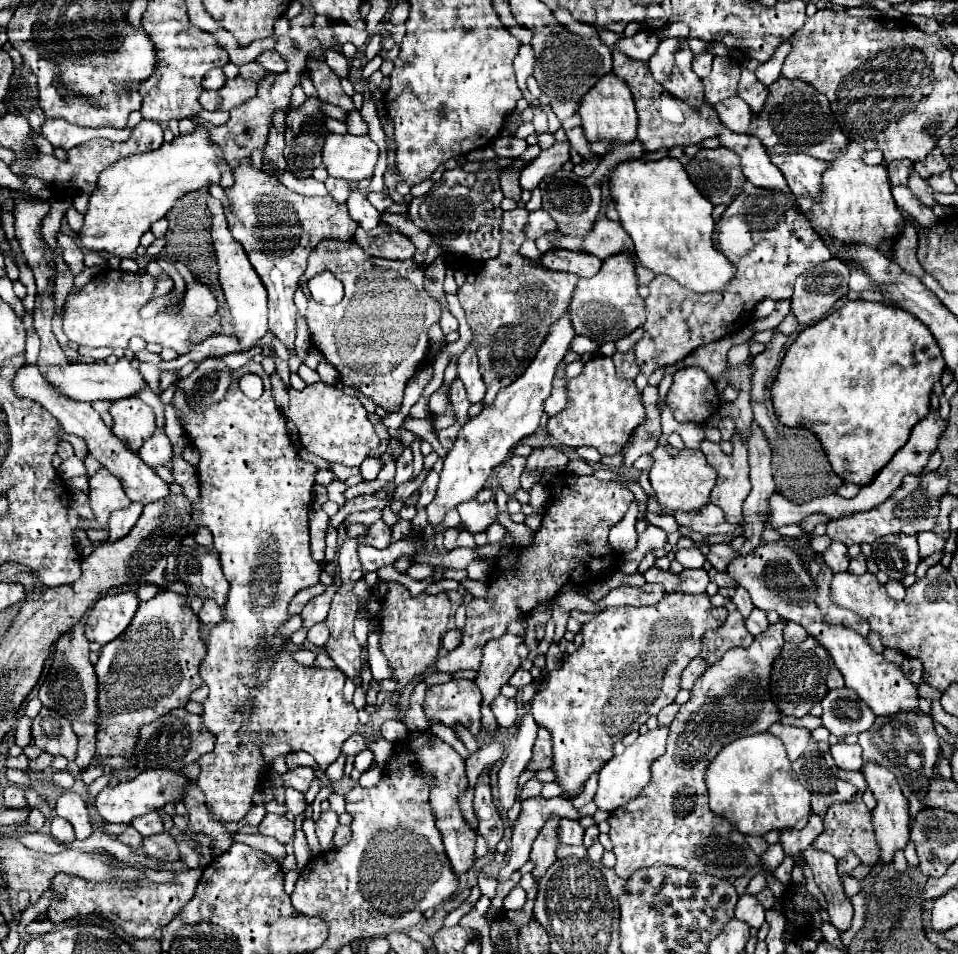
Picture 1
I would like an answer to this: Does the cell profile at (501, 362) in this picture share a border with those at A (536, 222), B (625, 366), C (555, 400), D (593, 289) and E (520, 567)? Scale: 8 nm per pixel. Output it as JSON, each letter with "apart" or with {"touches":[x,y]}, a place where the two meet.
{"A":{"touches":[525,226]},"B":"apart","C":"apart","D":{"touches":[572,294]},"E":"apart"}

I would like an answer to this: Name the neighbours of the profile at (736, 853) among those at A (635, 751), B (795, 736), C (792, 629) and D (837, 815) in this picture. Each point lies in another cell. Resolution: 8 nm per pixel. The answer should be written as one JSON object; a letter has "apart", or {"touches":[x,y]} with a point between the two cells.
{"A":{"touches":[650,774]},"B":{"touches":[771,725]},"C":{"touches":[784,630]},"D":"apart"}

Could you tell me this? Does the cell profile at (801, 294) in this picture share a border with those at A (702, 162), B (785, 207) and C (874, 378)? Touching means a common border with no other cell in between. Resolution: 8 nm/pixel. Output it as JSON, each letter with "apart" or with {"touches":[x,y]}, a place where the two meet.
{"A":"apart","B":{"touches":[805,272]},"C":{"touches":[820,319]}}

